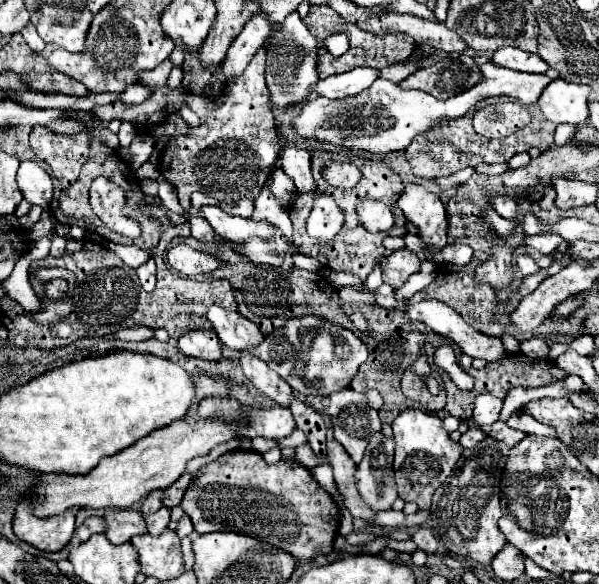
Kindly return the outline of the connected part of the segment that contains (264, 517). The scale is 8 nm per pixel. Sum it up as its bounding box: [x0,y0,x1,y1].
[179,449,341,561]

